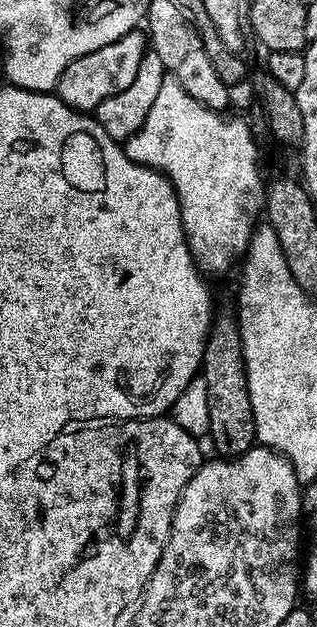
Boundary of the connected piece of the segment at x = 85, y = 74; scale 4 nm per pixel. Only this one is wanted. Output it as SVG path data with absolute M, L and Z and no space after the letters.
M141 28L134 29L128 35L116 39L116 43L108 43L108 47L100 47L100 51L92 51L64 67L58 80L56 96L63 105L79 111L97 110L98 104L132 84L136 79L136 70L140 67L140 59L148 52L148 37Z

